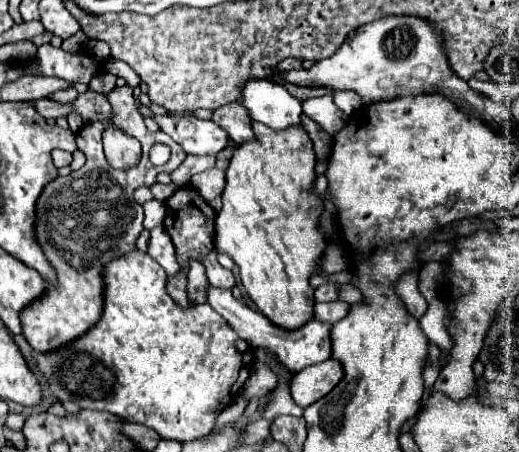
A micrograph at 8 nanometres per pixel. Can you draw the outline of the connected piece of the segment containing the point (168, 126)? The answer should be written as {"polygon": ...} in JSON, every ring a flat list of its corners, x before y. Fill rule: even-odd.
{"polygon":[[172,114,158,116,156,120,158,120,160,128,166,134,170,134,184,148,186,154,200,154,200,156,202,154,218,154,226,146,226,140,228,140,228,134,220,126,216,126,212,120,200,120,196,116,172,116]]}

